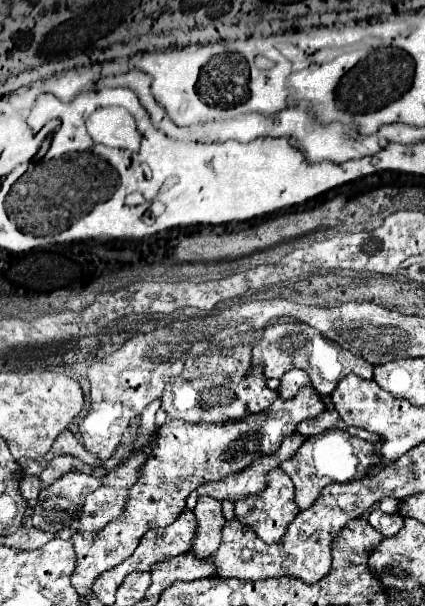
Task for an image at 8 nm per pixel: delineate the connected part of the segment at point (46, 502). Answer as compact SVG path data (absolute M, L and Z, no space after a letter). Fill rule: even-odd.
M70 471L50 487L44 487L36 499L32 525L44 531L60 531L70 527L78 517L88 493L102 487L102 477Z

